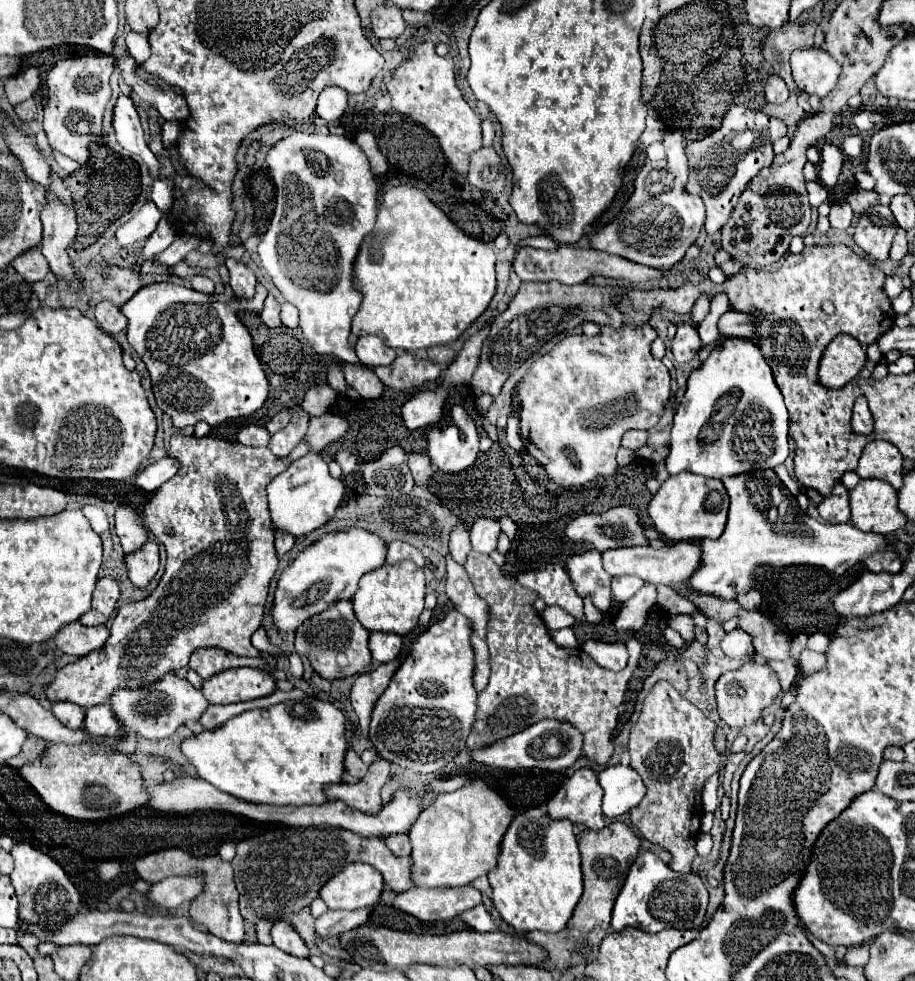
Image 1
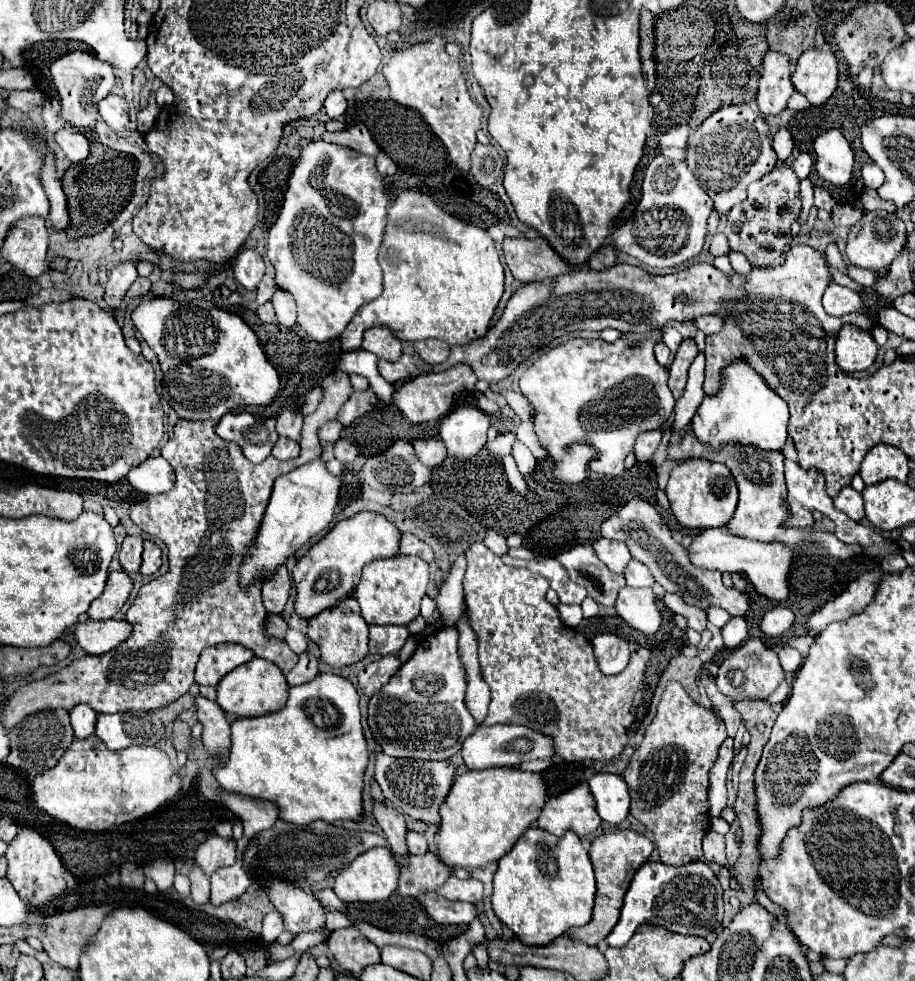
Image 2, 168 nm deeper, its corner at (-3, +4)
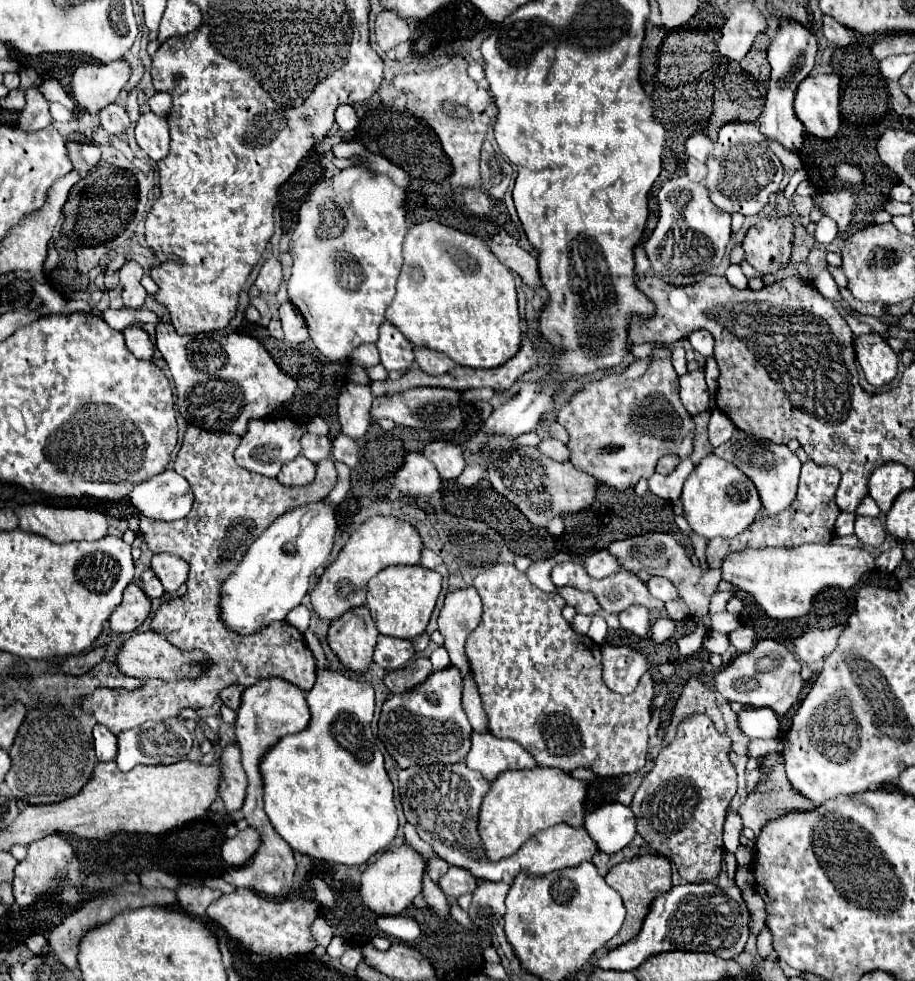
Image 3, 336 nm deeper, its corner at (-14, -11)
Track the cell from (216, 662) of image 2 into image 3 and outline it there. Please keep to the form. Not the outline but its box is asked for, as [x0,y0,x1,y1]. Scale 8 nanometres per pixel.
[220,685,244,711]

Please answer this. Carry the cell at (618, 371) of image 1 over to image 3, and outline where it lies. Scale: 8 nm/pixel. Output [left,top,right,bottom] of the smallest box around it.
[558,359,694,489]

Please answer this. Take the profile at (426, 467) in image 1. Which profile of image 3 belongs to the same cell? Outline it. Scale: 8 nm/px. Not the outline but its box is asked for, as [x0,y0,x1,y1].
[422,441,464,481]

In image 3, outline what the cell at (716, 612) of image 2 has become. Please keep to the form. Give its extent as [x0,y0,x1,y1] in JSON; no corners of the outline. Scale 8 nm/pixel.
[712,611,738,633]

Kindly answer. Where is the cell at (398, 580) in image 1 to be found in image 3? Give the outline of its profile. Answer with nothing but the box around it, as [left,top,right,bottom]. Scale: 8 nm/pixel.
[366,565,442,639]

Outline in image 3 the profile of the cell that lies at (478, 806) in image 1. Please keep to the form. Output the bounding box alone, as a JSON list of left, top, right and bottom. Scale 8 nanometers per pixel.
[478,767,588,861]

